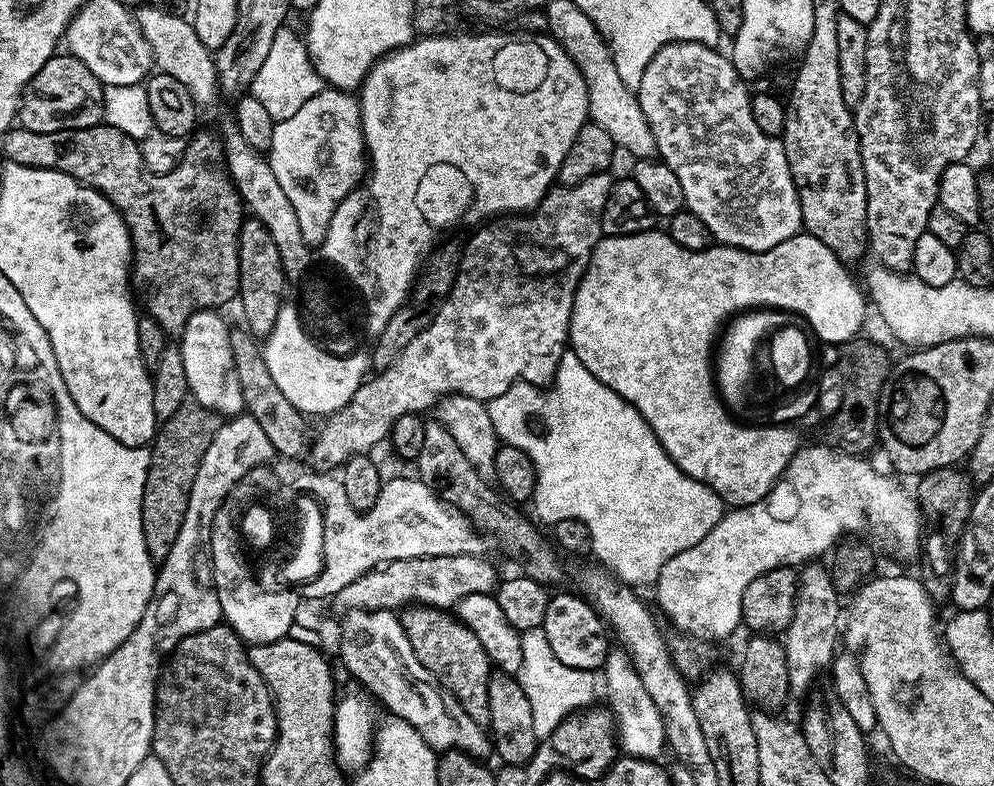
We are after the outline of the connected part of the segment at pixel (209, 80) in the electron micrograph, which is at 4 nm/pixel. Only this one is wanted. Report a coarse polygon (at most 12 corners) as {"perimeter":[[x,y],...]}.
{"perimeter":[[135,9],[155,67],[197,109],[222,97],[213,49],[191,19]]}

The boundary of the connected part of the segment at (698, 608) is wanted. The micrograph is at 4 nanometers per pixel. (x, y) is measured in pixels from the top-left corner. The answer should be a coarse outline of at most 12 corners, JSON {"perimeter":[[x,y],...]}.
{"perimeter":[[797,447],[658,574],[681,633],[724,640],[758,574],[867,526],[915,561],[920,501],[870,459]]}

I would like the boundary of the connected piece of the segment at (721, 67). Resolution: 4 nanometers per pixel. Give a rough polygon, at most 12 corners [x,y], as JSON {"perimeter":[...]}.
{"perimeter":[[662,46],[638,99],[713,241],[801,231],[783,139],[731,59]]}

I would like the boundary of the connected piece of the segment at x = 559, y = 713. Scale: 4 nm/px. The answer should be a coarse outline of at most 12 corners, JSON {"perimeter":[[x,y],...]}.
{"perimeter":[[543,628],[523,633],[518,679],[534,734],[554,734],[598,696],[591,672],[554,658]]}

